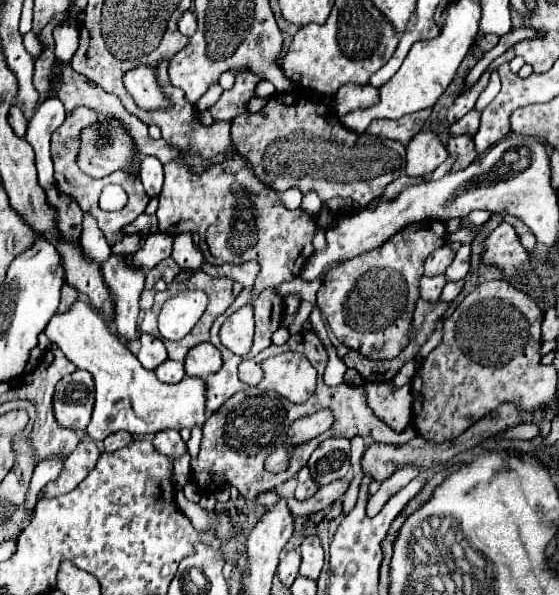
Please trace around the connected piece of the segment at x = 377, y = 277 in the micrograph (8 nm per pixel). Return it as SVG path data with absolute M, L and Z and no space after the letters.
M423 220L405 226L381 248L363 252L323 278L323 290L317 292L317 304L333 334L349 348L373 358L391 358L407 344L409 324L419 298L419 278L427 256L445 246L445 224L441 220Z

